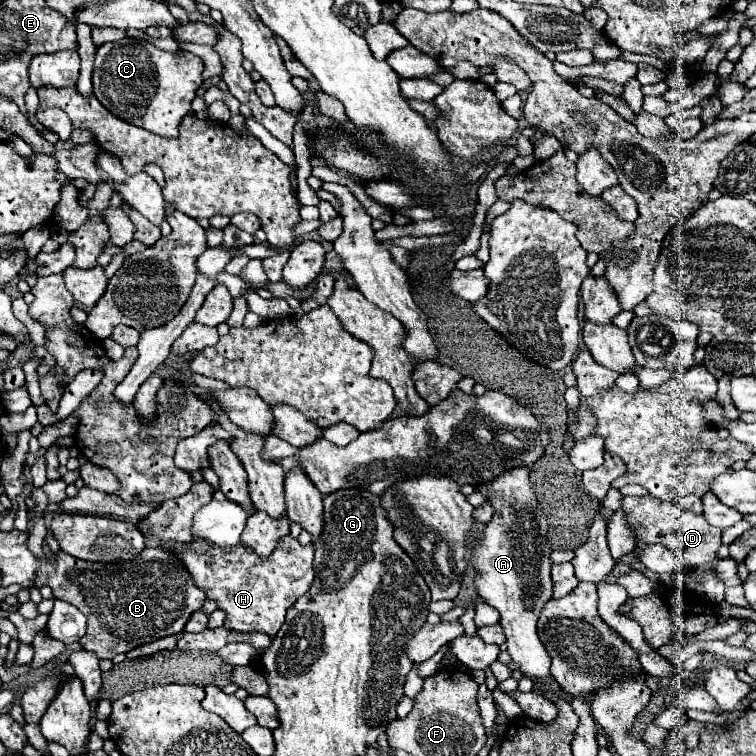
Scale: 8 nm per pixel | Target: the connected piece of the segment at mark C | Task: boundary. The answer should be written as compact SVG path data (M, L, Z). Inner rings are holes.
M122 38L102 44L96 52L92 84L94 96L114 116L164 138L176 138L182 118L190 112L196 90L202 86L204 64L190 52L170 54L146 40Z

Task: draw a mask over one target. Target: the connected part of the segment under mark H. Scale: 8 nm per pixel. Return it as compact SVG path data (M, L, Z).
M284 536L278 548L268 558L258 558L244 546L216 548L204 540L192 540L192 544L166 544L184 562L192 580L202 588L210 600L218 602L218 608L226 612L224 626L236 632L260 630L270 638L276 636L286 620L286 612L298 596L306 594L314 580L314 546L302 546L296 538Z

